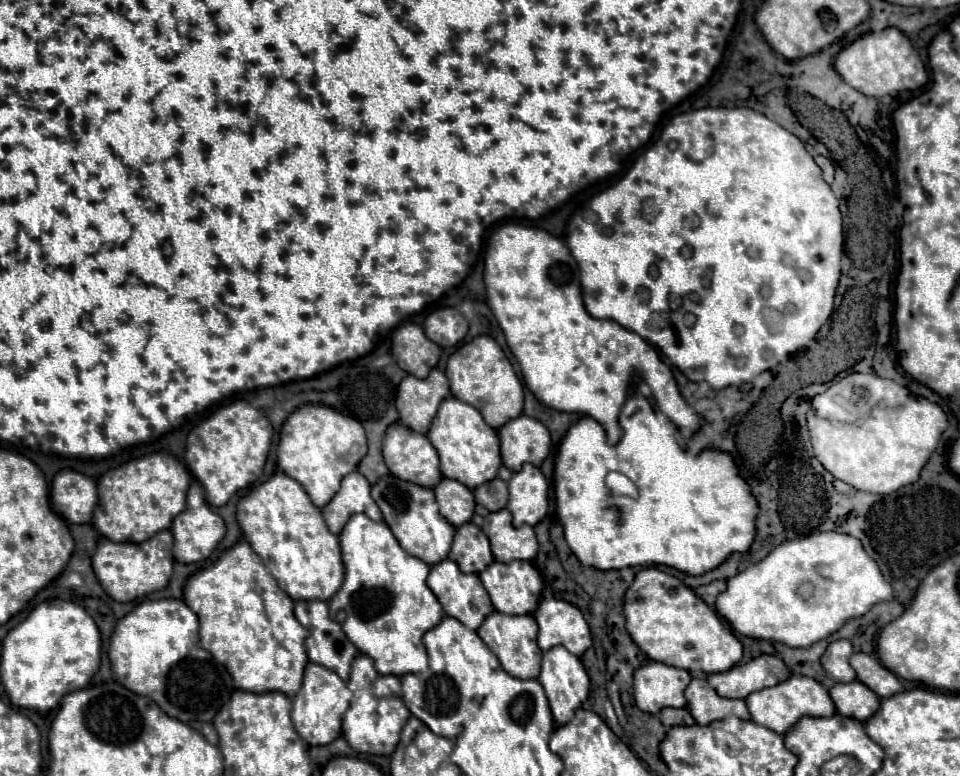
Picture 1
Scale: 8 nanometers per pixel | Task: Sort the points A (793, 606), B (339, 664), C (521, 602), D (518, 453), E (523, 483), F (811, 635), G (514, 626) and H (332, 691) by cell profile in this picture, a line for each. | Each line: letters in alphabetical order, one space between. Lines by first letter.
A F
B
C
D
E
G
H

